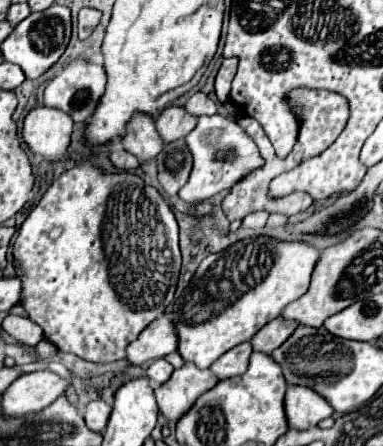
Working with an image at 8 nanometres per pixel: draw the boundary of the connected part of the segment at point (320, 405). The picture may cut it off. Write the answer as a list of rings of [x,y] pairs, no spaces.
[[[289,386],[285,394],[285,416],[289,428],[309,430],[329,418],[333,408],[329,402],[305,386]]]

